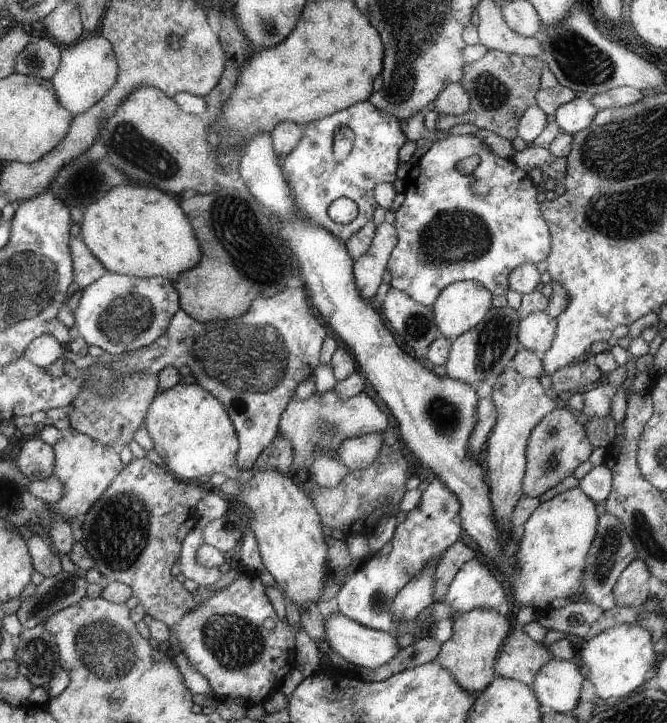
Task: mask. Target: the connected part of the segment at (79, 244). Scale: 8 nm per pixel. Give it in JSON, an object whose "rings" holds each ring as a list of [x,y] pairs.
{"rings":[[[73,238],[69,246],[71,246],[71,258],[75,262],[75,284],[79,286],[79,290],[85,290],[93,282],[97,282],[107,270],[93,256],[93,252],[81,238]]]}

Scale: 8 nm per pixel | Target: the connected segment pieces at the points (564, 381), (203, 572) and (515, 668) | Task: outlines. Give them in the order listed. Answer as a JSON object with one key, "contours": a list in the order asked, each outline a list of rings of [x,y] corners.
{"contours":[[[[585,360],[581,364],[573,364],[573,366],[567,366],[563,370],[557,370],[551,376],[553,396],[557,396],[561,392],[569,392],[569,390],[579,390],[587,384],[593,384],[599,380],[599,376],[601,376],[601,370],[591,360]]],[[[197,526],[197,530],[193,530],[193,534],[189,534],[189,538],[185,538],[185,548],[181,550],[181,558],[179,558],[179,570],[185,578],[193,580],[199,584],[199,590],[203,588],[211,588],[219,582],[219,576],[223,574],[219,568],[211,568],[207,570],[205,566],[201,566],[195,560],[195,552],[197,548],[201,548],[203,542],[203,530]]],[[[521,608],[515,626],[509,630],[497,658],[495,658],[495,676],[497,678],[509,678],[523,682],[527,686],[533,686],[535,674],[551,662],[555,656],[547,650],[547,646],[541,642],[533,642],[527,638],[527,634],[521,632],[521,628],[533,620],[537,620],[537,612],[533,608]]]]}

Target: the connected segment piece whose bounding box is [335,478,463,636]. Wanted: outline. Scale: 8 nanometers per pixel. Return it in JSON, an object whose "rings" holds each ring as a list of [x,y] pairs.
{"rings":[[[433,478],[425,488],[421,488],[421,500],[419,504],[407,512],[407,518],[395,526],[395,534],[391,538],[391,552],[385,554],[371,554],[365,558],[359,568],[351,574],[351,578],[341,586],[335,602],[337,612],[347,616],[349,620],[355,620],[357,624],[387,632],[393,636],[399,634],[413,634],[413,636],[431,636],[431,628],[435,628],[435,622],[431,618],[413,618],[413,622],[395,622],[391,614],[391,604],[397,596],[397,592],[411,580],[417,578],[421,568],[441,558],[441,554],[461,540],[461,518],[459,518],[459,502],[455,494],[451,494],[439,478]]]}

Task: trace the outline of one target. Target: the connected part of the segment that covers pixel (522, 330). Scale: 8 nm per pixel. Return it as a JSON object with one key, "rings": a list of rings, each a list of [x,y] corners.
{"rings":[[[535,312],[519,318],[519,330],[517,340],[525,350],[531,350],[535,354],[545,354],[551,348],[551,342],[555,338],[555,318],[547,316],[545,312]]]}

